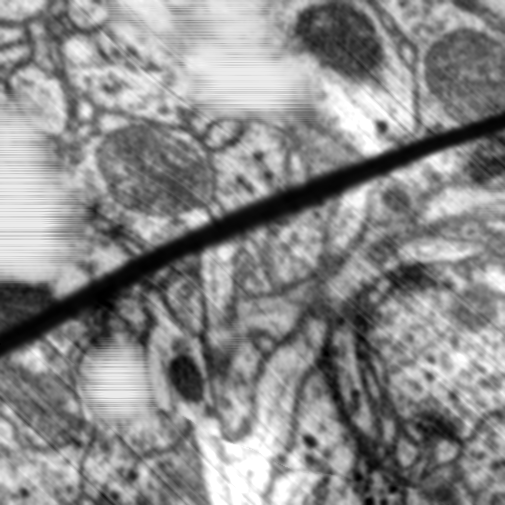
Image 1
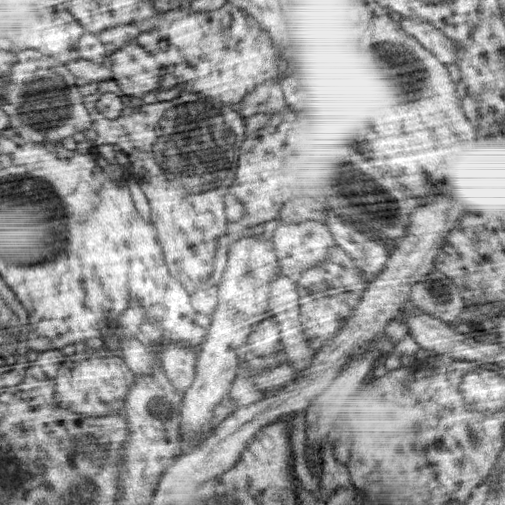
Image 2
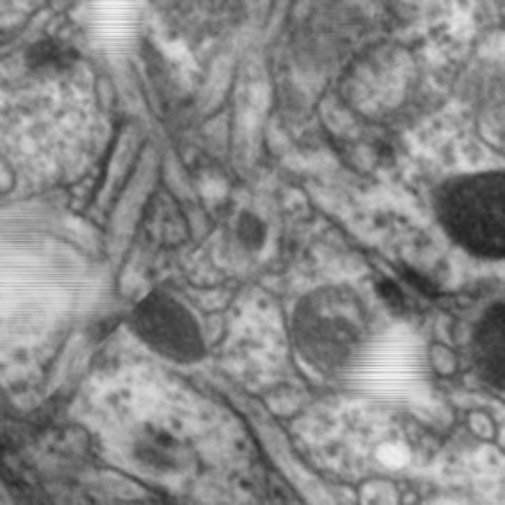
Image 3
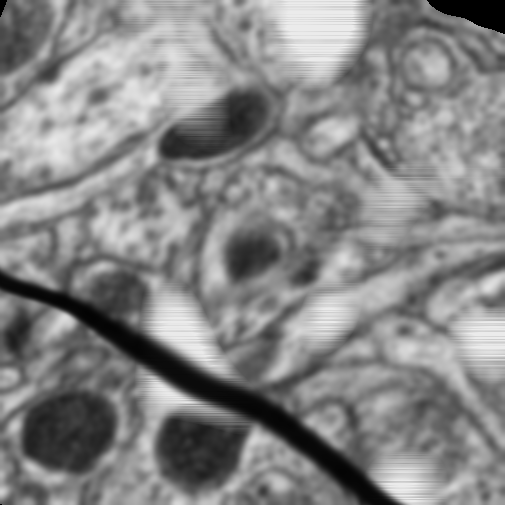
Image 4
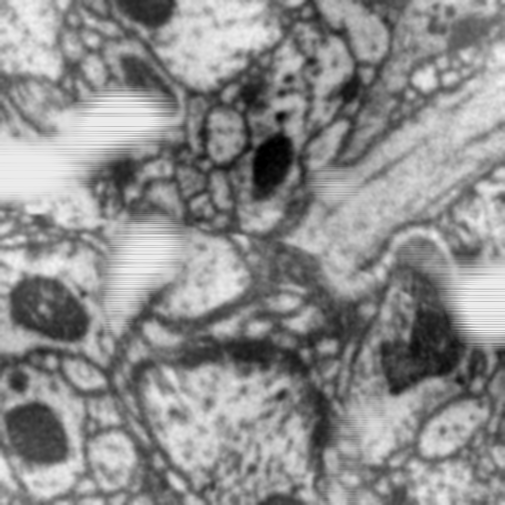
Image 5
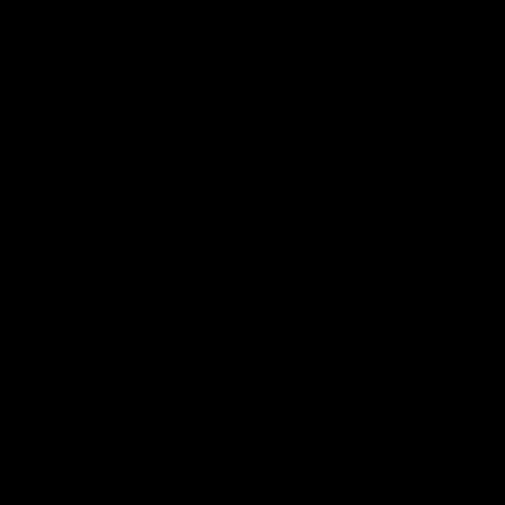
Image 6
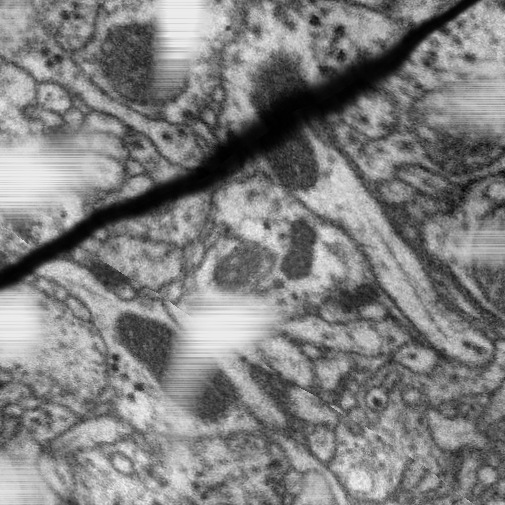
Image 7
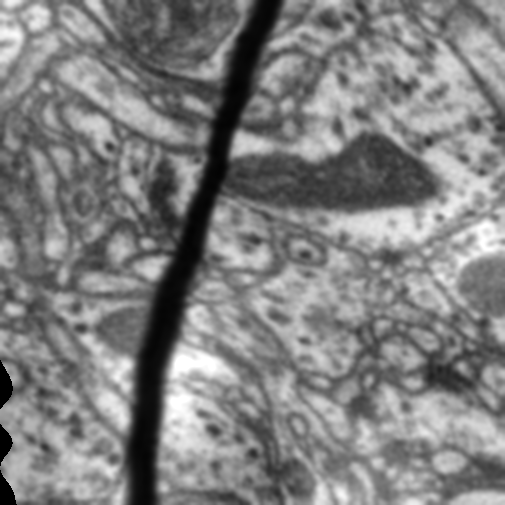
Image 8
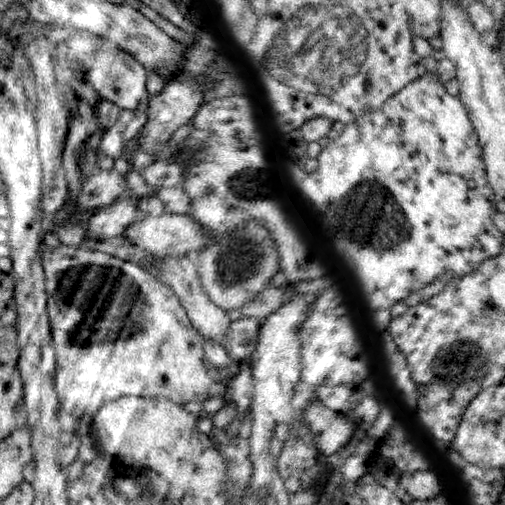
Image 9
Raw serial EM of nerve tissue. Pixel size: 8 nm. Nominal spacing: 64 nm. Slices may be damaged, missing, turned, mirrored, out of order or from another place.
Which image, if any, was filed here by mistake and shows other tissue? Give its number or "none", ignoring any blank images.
5

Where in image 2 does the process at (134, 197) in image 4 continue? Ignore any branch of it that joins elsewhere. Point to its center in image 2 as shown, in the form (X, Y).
(269, 159)

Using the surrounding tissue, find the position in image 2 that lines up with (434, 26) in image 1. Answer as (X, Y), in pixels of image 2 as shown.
(498, 92)

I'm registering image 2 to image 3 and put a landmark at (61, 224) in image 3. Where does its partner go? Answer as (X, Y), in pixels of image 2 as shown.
(431, 331)

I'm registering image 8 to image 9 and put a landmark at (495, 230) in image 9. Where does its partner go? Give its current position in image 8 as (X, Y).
(502, 162)

